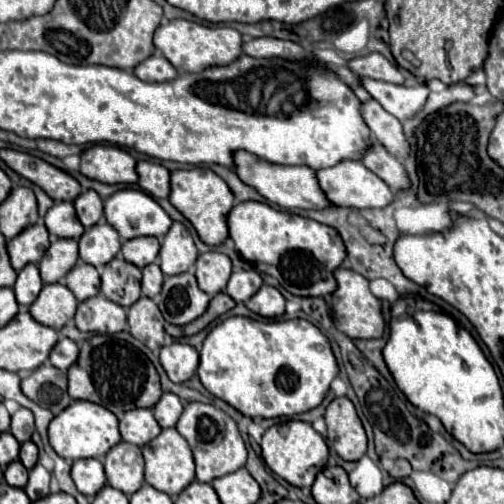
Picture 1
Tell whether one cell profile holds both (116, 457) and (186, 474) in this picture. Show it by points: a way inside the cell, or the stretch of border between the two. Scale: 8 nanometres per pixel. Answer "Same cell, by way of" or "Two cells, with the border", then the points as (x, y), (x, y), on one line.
Two cells, with the border (141, 447), (143, 458), (145, 461), (144, 477), (146, 483)

